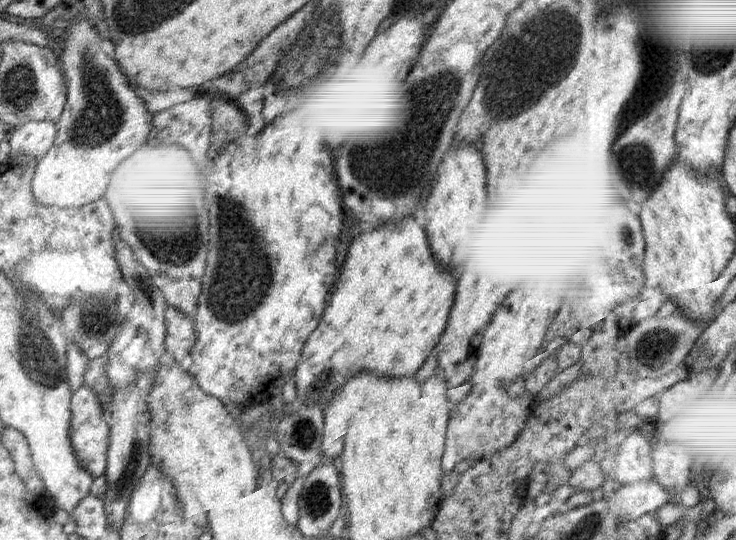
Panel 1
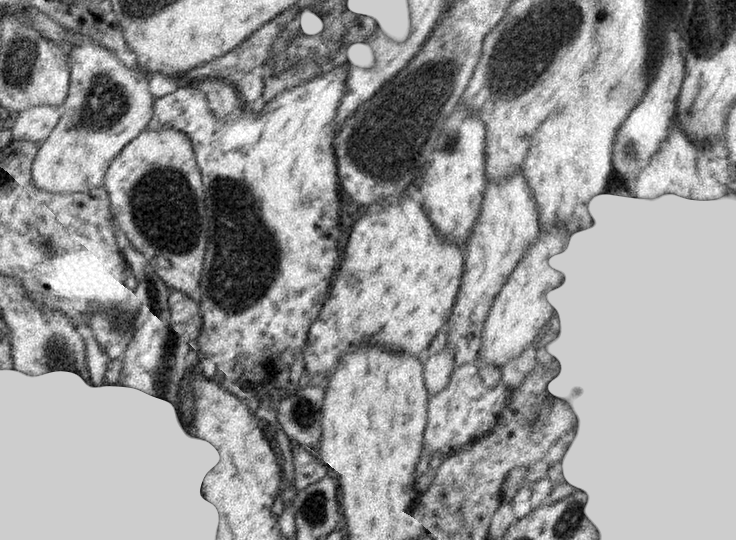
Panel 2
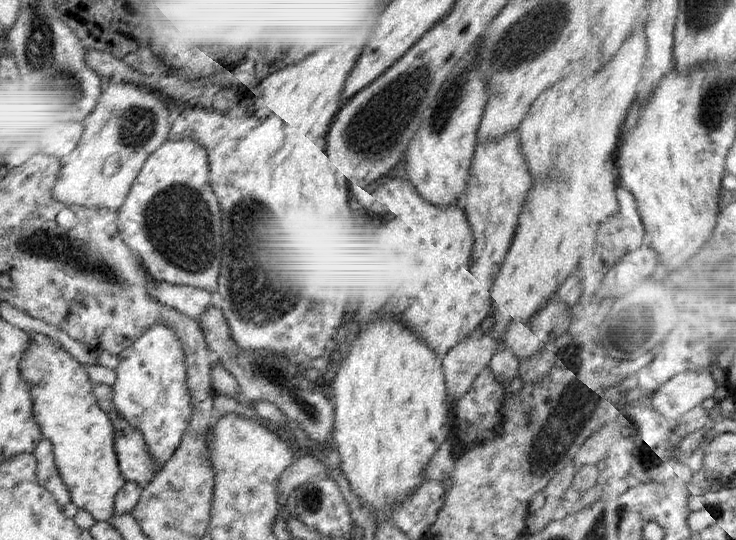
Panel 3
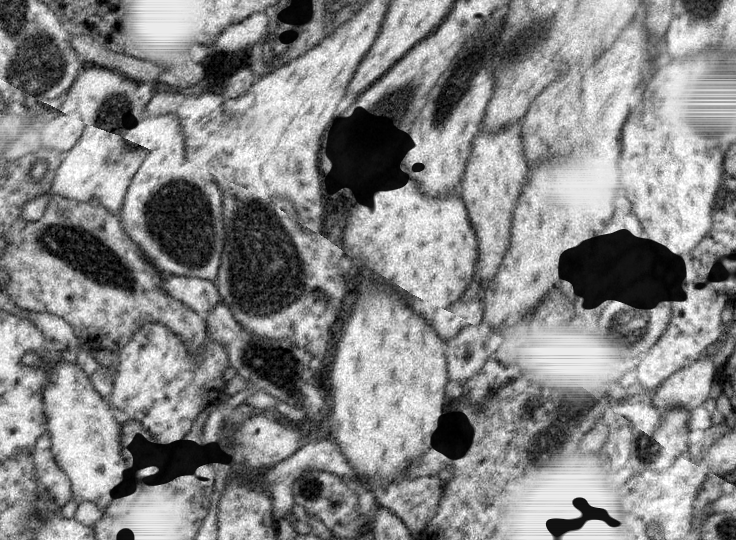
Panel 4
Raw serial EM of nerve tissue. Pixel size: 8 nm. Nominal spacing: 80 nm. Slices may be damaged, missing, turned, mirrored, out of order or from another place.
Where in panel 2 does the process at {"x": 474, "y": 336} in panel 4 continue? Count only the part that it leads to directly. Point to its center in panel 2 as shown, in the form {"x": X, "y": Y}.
{"x": 438, "y": 371}

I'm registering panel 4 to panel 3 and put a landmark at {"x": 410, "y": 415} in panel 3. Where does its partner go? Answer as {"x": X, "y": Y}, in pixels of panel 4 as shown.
{"x": 412, "y": 410}

